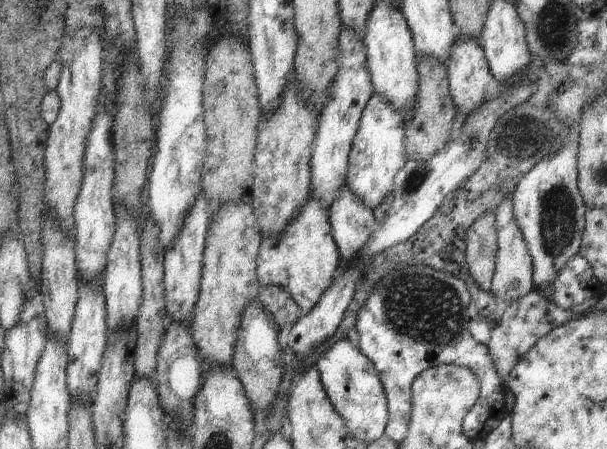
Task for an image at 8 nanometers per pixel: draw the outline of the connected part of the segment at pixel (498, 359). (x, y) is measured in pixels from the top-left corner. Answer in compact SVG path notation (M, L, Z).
M531 291L517 299L517 301L510 303L503 313L497 314L496 324L490 330L491 337L485 345L496 367L497 375L502 379L502 382L504 383L516 361L524 356L541 336L548 334L554 327L559 327L575 316L576 313L562 310L535 291Z

